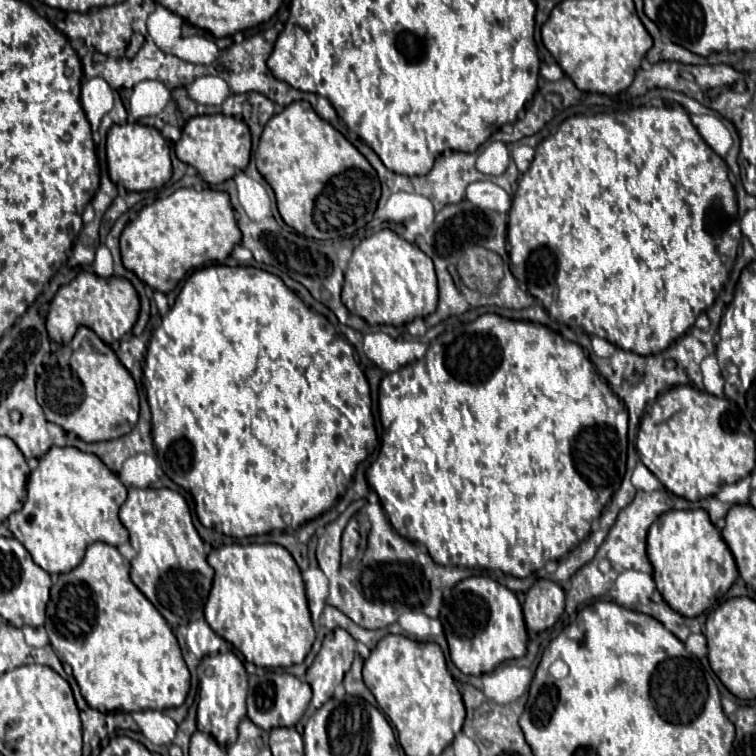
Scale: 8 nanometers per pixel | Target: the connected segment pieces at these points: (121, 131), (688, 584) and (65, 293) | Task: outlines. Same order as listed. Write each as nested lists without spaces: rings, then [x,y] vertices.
[[[114,124],[106,140],[106,162],[112,182],[130,192],[154,190],[172,178],[168,140],[164,140],[156,128],[144,124]]]
[[[668,510],[648,532],[648,558],[664,600],[684,616],[698,616],[714,606],[738,578],[736,560],[706,510]]]
[[[80,272],[70,284],[60,286],[56,296],[52,298],[46,328],[50,338],[58,344],[68,344],[78,326],[92,328],[106,344],[112,344],[132,330],[134,322],[138,320],[138,312],[140,298],[130,280],[122,276],[100,278],[94,272]]]

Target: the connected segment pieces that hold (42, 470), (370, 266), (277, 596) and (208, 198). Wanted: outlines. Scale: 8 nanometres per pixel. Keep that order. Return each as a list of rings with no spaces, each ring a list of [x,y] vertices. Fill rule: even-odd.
[[[72,446],[50,448],[44,456],[40,456],[38,468],[34,468],[30,472],[26,490],[28,490],[26,502],[24,502],[22,510],[14,512],[8,518],[8,528],[14,534],[14,538],[18,542],[22,542],[22,546],[30,552],[32,560],[46,572],[50,572],[50,574],[70,572],[72,568],[76,568],[82,562],[82,556],[92,542],[102,540],[112,546],[120,546],[120,544],[128,542],[128,530],[124,528],[124,524],[118,518],[118,510],[124,504],[128,490],[120,482],[118,474],[108,470],[106,464],[98,456],[92,456],[92,454],[72,448]]]
[[[384,228],[364,238],[356,248],[344,272],[342,300],[348,310],[364,318],[370,326],[402,326],[414,318],[426,318],[436,310],[438,284],[432,260],[416,246]]]
[[[239,543],[223,545],[208,554],[208,564],[214,568],[214,586],[210,590],[204,614],[210,628],[222,636],[224,640],[232,642],[244,658],[256,666],[264,668],[288,668],[300,664],[306,654],[310,652],[316,632],[310,620],[304,580],[300,574],[298,564],[294,562],[292,554],[280,544],[248,544]]]
[[[180,188],[174,194],[162,200],[156,200],[154,204],[148,204],[140,210],[138,218],[130,222],[120,236],[120,250],[122,250],[122,262],[128,270],[136,272],[136,276],[142,282],[146,282],[150,288],[168,294],[170,290],[178,286],[178,282],[190,270],[202,268],[210,262],[224,262],[240,240],[242,240],[242,232],[238,230],[234,208],[226,192],[212,190],[212,188],[204,188],[200,192],[194,188]]]

